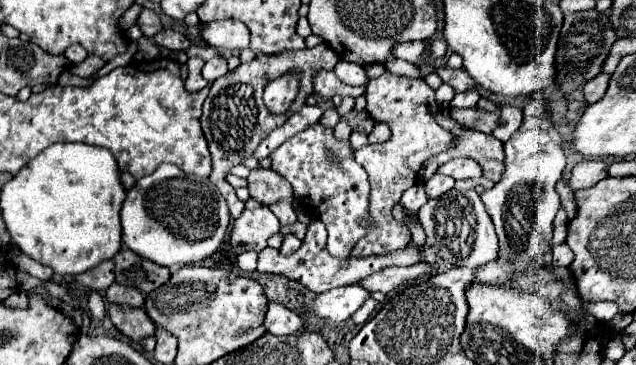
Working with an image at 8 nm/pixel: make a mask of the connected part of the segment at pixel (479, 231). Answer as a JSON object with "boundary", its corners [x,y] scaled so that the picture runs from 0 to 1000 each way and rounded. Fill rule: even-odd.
{"boundary":[[[708,521],[695,532],[692,542],[673,548],[660,581],[657,581],[660,614],[670,636],[673,674],[689,685],[689,701],[701,718],[711,718],[717,729],[733,729],[739,740],[748,740],[748,729],[761,729],[767,718],[780,712],[783,685],[783,652],[774,619],[774,603],[761,570],[761,553],[745,521],[736,521],[723,532],[720,521]],[[692,614],[714,614],[720,625],[692,625]]]}

